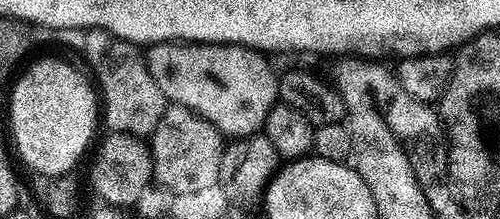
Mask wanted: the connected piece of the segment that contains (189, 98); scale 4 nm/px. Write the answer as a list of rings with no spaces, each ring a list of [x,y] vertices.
[[[162,41],[146,46],[149,75],[168,102],[184,105],[216,125],[224,138],[248,137],[262,130],[269,111],[279,101],[279,79],[266,56],[244,45],[208,45]]]

